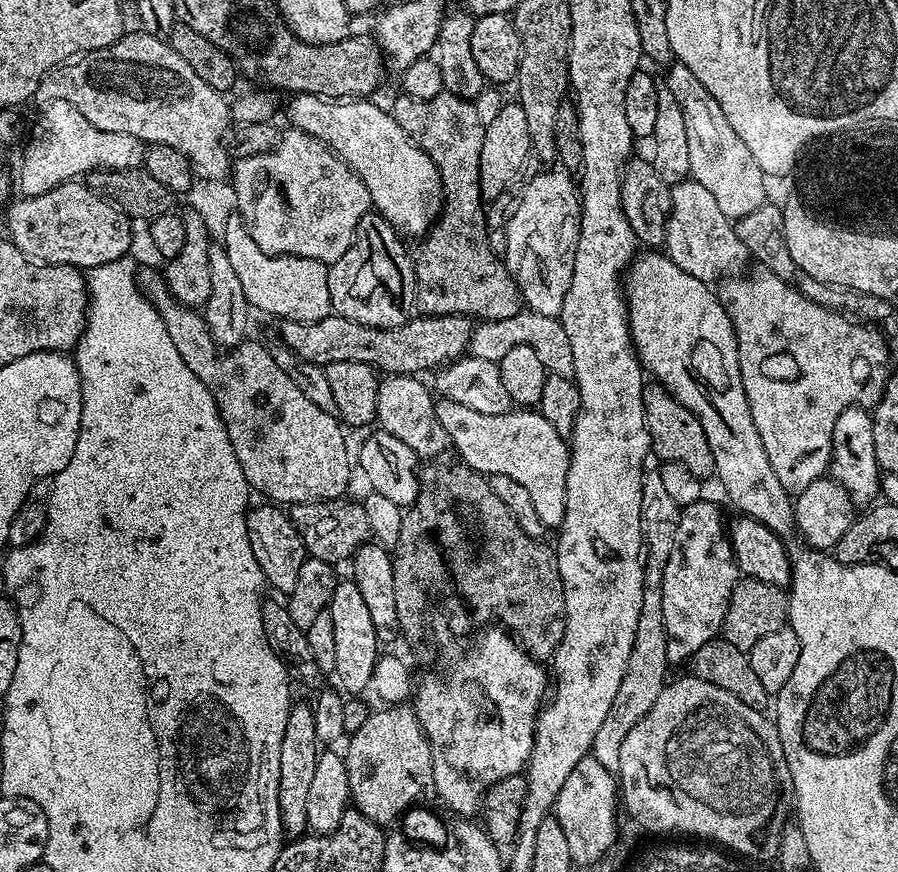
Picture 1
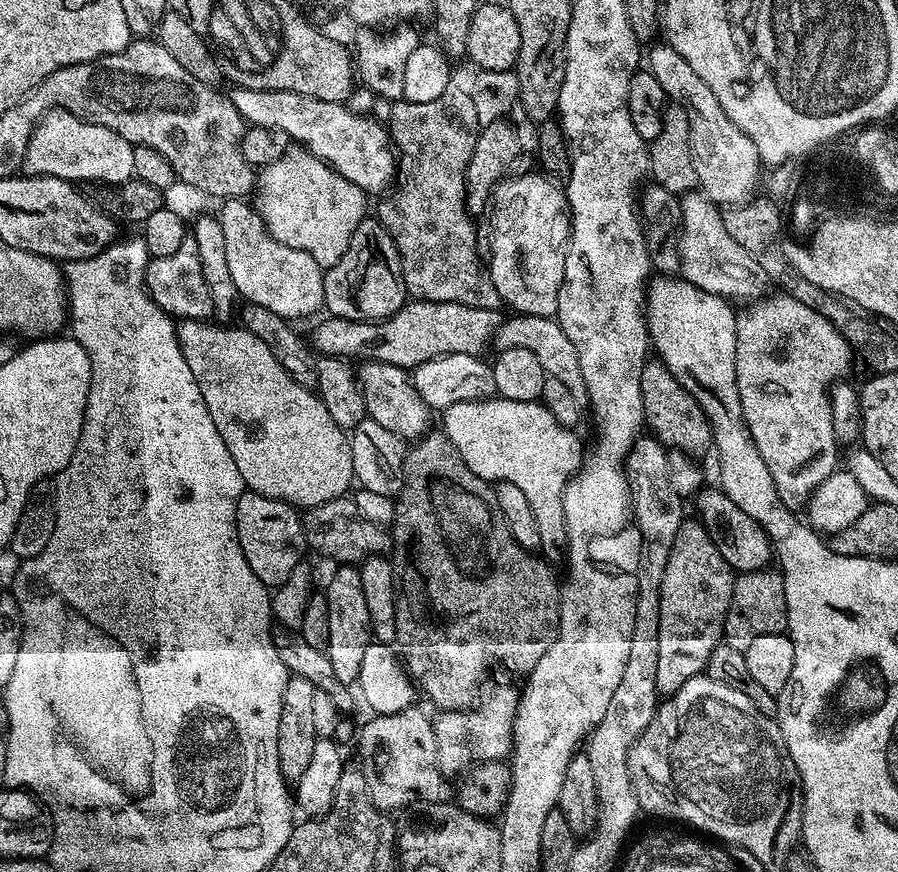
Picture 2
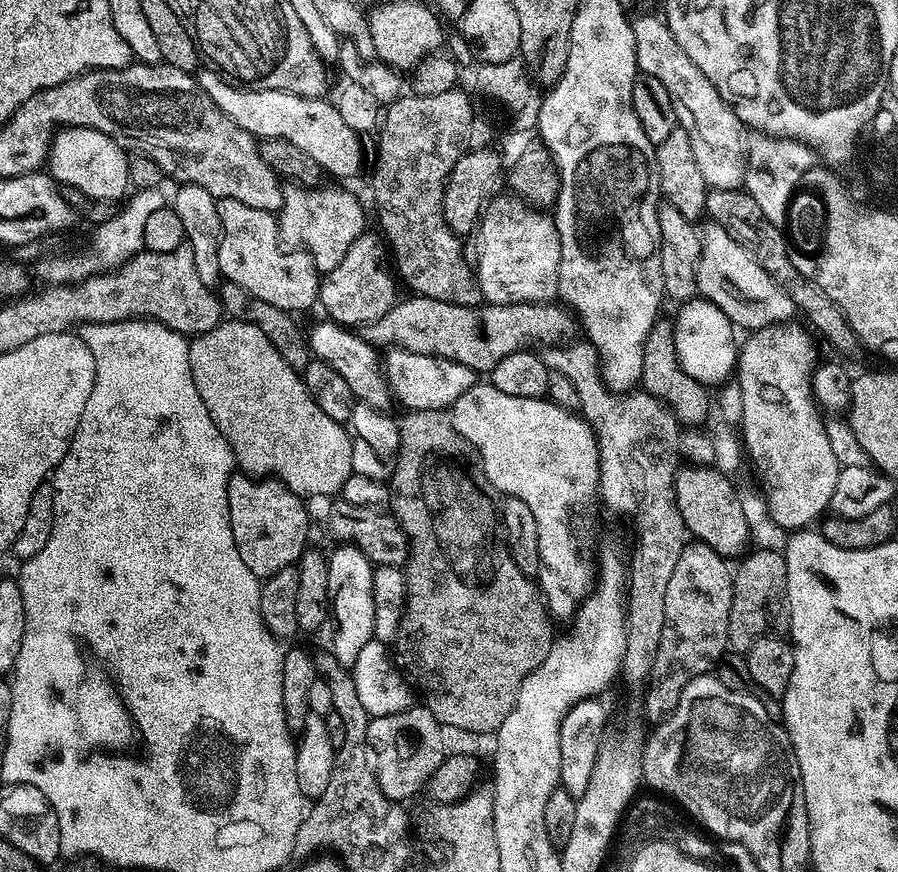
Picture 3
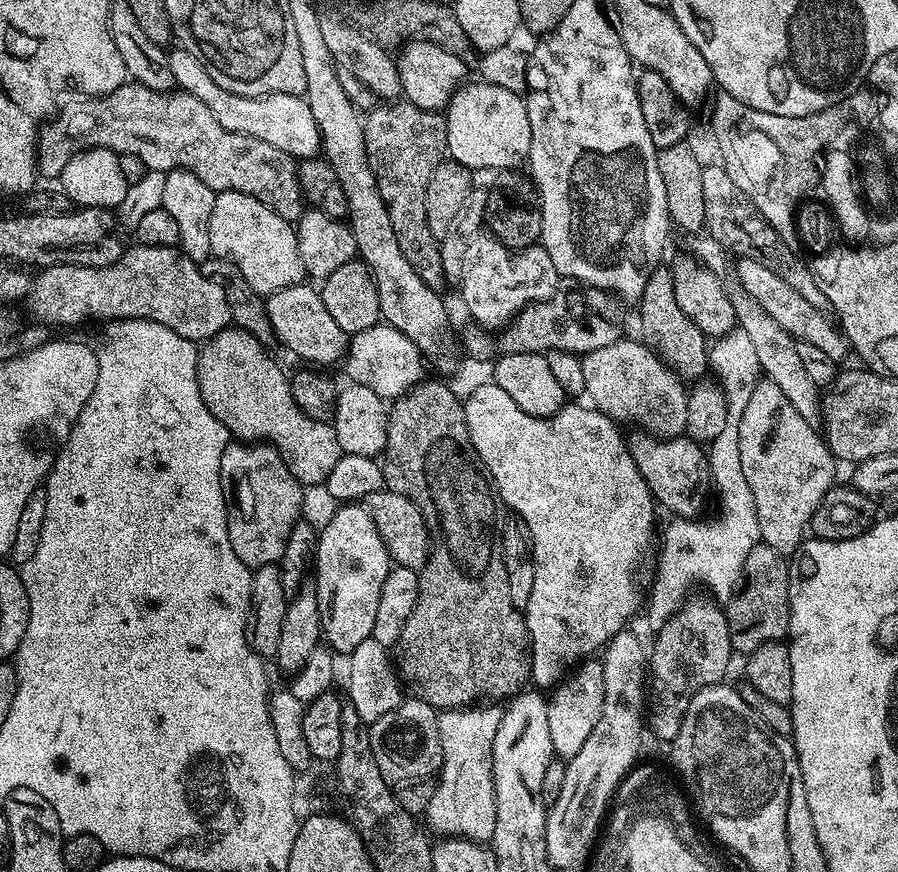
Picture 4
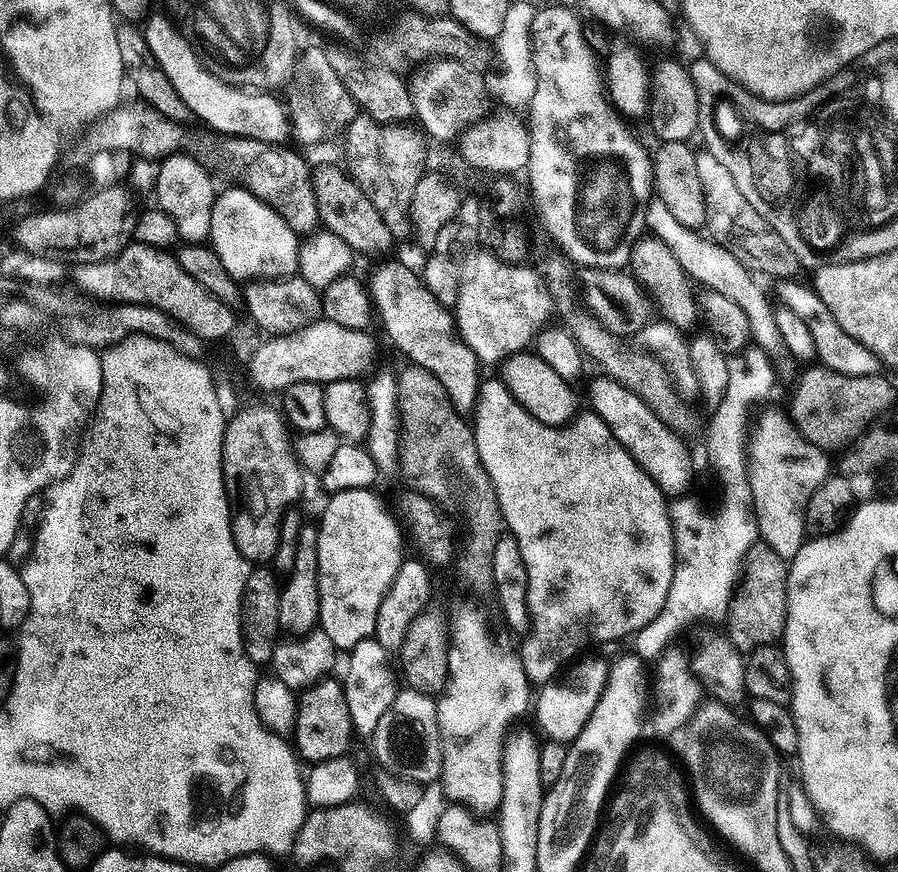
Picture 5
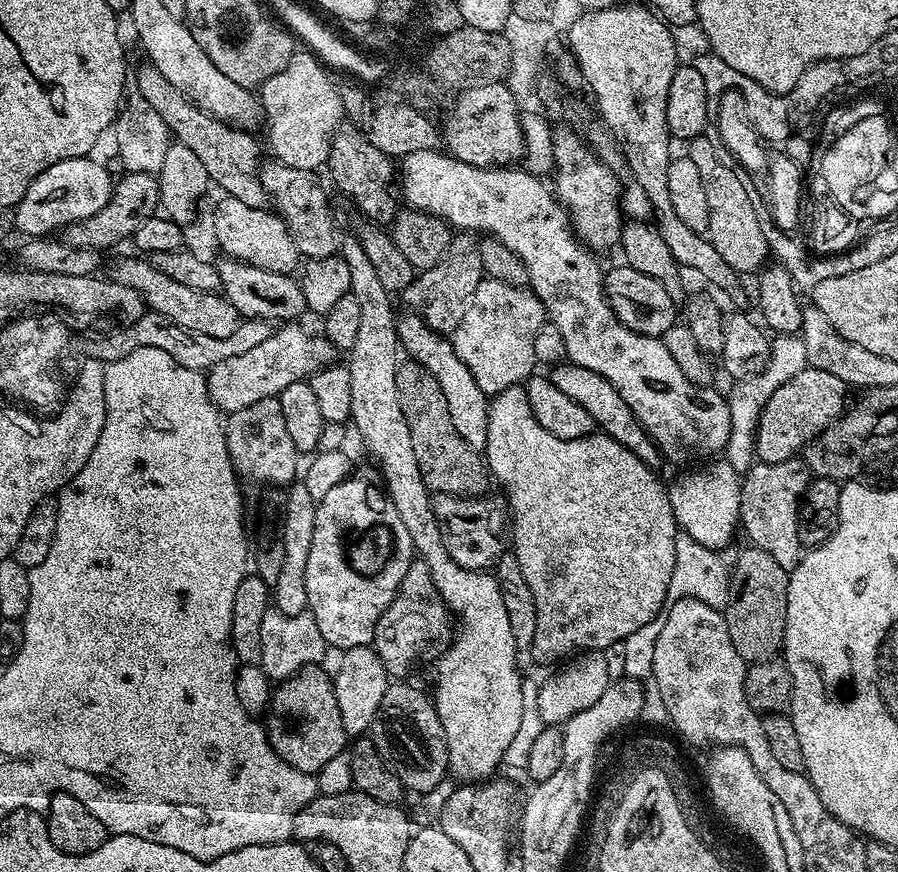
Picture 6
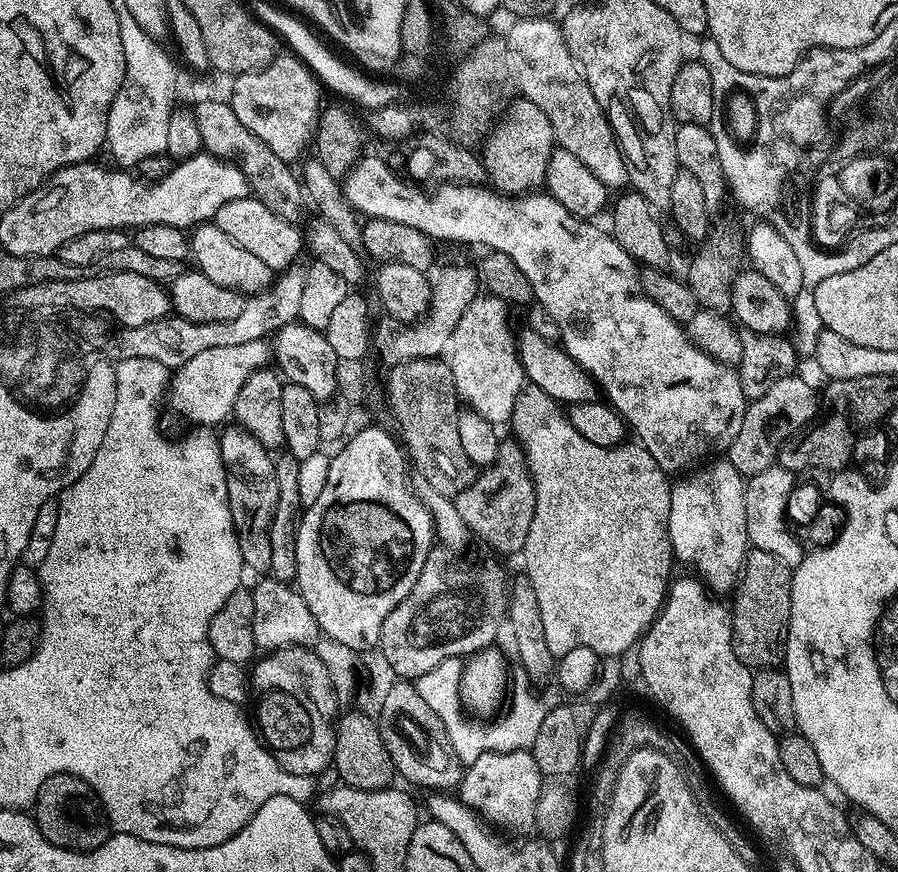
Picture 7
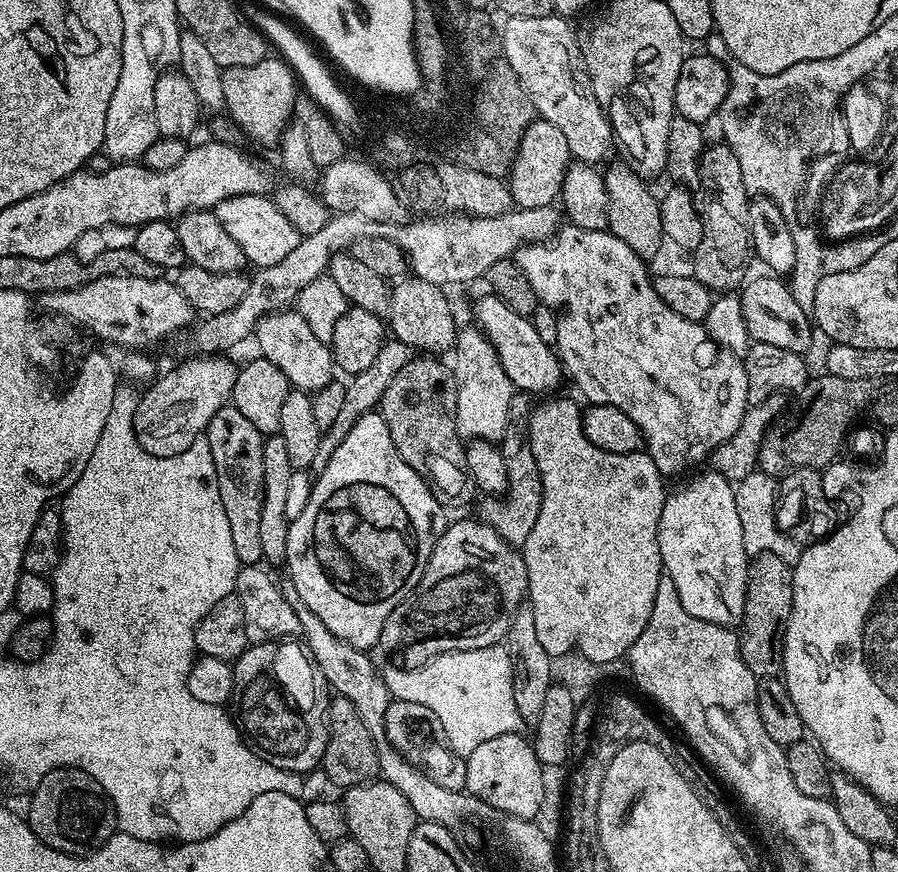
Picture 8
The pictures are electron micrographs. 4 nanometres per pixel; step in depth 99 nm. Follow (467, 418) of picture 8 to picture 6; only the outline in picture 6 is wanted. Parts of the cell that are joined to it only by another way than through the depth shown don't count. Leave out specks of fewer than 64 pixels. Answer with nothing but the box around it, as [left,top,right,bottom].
[451,278,545,398]

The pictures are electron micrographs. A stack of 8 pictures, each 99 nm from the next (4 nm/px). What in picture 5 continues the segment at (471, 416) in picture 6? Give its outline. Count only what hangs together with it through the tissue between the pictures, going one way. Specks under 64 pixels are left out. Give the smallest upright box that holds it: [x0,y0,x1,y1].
[366,260,482,414]

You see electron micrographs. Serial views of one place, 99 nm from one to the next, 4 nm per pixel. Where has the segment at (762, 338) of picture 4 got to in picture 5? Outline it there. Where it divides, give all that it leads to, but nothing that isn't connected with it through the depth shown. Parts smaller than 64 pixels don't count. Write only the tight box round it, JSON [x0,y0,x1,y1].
[646,208,784,355]

